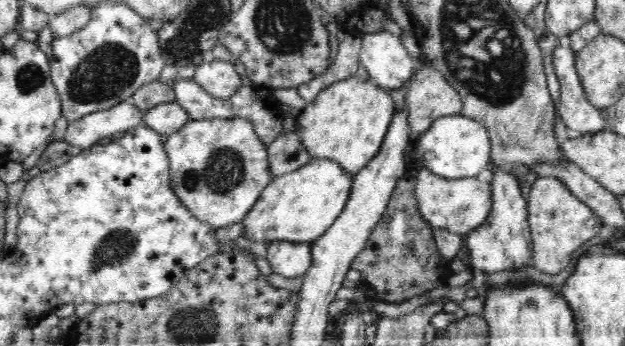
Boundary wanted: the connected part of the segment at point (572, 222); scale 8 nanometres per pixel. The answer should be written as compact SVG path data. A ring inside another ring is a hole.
M555 177L535 180L526 198L532 237L532 264L547 275L557 275L569 265L575 250L601 233L603 220L586 202L579 201L565 182Z

